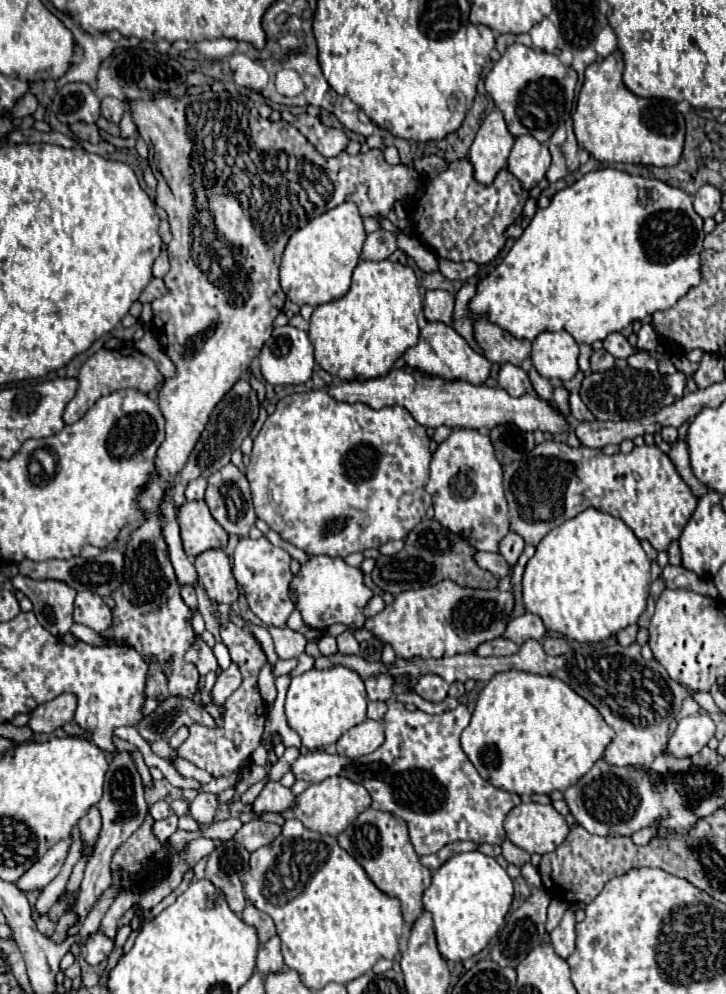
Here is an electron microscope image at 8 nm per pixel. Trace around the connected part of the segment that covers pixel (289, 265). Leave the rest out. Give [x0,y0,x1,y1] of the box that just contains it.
[281,202,365,306]

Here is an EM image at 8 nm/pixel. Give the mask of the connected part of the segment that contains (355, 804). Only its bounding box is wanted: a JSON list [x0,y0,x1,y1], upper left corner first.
[281,776,371,836]

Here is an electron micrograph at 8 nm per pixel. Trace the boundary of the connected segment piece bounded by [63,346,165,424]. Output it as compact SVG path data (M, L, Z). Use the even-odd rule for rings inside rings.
M121 346L121 348L115 348L115 350L99 350L97 354L93 354L79 370L79 376L77 376L77 382L79 382L79 388L77 388L77 394L75 398L67 404L65 408L65 414L63 414L63 420L65 424L73 424L77 422L99 398L103 396L109 396L117 390L123 390L123 388L135 388L135 390L141 390L141 392L151 392L153 388L157 388L161 382L163 382L163 374L159 372L157 364L141 354L137 348L131 348L131 346Z

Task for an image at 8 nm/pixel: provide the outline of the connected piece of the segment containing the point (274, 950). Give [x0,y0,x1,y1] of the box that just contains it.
[257,936,285,976]

